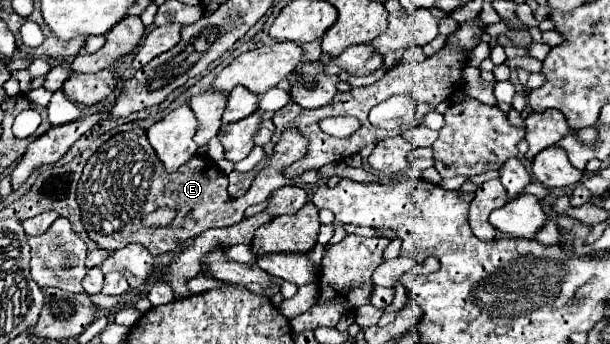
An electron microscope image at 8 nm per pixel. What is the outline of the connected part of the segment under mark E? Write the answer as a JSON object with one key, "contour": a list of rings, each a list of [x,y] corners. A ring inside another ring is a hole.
{"contour":[[[136,128],[130,132],[120,132],[104,142],[86,162],[82,178],[78,182],[76,200],[80,204],[82,224],[90,240],[94,240],[104,250],[118,250],[126,244],[142,244],[152,256],[160,256],[164,252],[178,250],[186,240],[196,238],[200,232],[208,228],[224,228],[238,224],[248,206],[262,204],[276,188],[286,184],[296,184],[290,178],[284,178],[282,170],[300,160],[308,152],[308,140],[296,132],[296,128],[288,128],[282,132],[280,140],[274,144],[274,154],[268,164],[258,172],[247,193],[232,200],[226,192],[228,178],[218,170],[214,160],[208,156],[196,154],[188,160],[178,172],[168,174],[162,168],[154,148],[146,140],[146,132]],[[158,208],[174,208],[178,214],[170,226],[164,228],[146,228],[142,226],[142,216],[154,212]]]}

